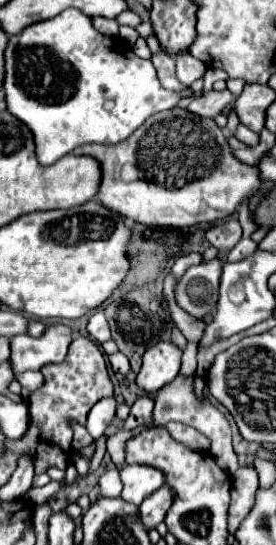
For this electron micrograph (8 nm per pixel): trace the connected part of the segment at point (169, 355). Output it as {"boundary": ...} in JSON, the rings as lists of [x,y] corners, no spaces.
{"boundary":[[[159,343],[145,351],[143,367],[137,373],[137,387],[145,393],[157,393],[171,383],[181,367],[181,349],[173,343]]]}

